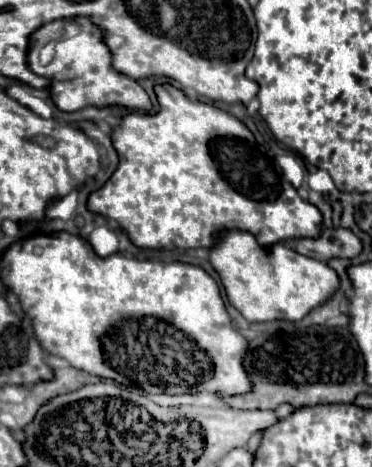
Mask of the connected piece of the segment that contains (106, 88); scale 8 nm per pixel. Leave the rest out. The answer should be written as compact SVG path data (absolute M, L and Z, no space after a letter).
M79 18L79 24L83 26L81 32L73 38L61 38L55 46L55 56L53 60L47 64L47 66L41 66L39 62L39 50L41 46L39 44L47 44L49 40L55 40L63 34L63 28L39 28L33 38L31 38L31 50L29 50L29 66L35 74L39 76L45 76L51 80L51 98L55 102L55 106L59 110L65 110L65 112L75 112L75 110L81 110L85 106L123 106L127 110L141 110L141 112L147 112L151 110L151 100L149 96L143 92L143 88L123 76L123 74L117 74L113 68L111 68L111 52L107 50L107 46L103 44L103 38L101 38L101 30L97 30L89 18Z

